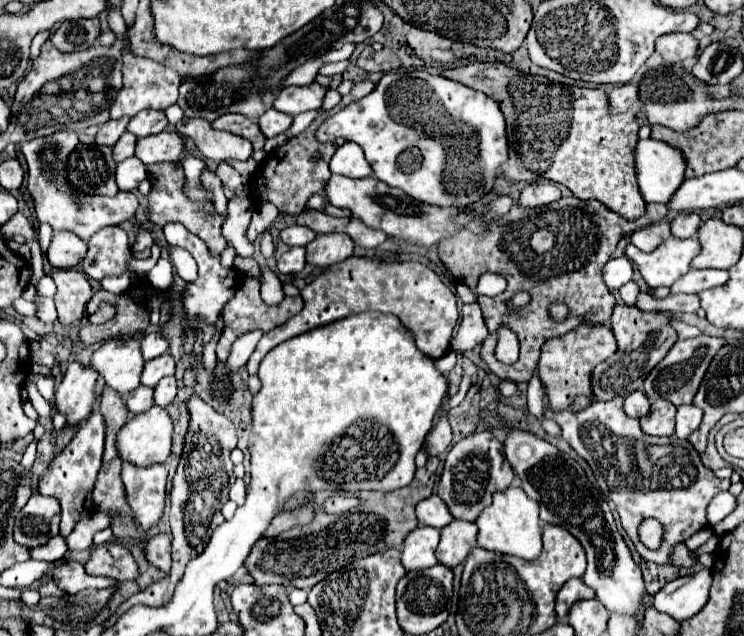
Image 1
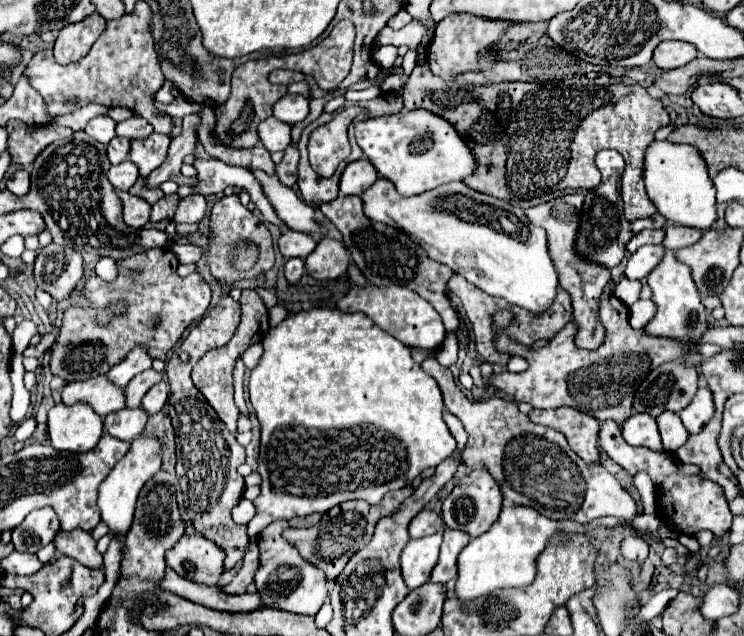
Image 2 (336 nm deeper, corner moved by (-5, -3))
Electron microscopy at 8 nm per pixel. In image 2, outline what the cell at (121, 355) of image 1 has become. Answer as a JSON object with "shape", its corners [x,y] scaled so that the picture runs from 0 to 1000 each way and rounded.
{"shape":[[[133,588],[120,597],[103,597],[87,604],[82,623],[85,623],[85,635],[120,632],[133,654],[144,654],[147,648],[157,648],[168,642],[165,616],[168,610],[149,604],[149,597],[144,597],[141,588]]]}

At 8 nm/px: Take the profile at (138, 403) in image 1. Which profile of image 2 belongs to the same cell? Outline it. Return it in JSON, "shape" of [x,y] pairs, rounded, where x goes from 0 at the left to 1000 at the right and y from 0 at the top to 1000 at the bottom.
{"shape":[[[165,642],[160,648],[149,648],[149,654],[141,657],[141,679],[160,692],[176,695],[192,679],[198,654],[200,651],[192,648],[190,642]]]}

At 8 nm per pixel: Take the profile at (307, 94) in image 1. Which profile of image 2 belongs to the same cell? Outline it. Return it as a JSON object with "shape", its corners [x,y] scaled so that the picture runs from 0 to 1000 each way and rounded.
{"shape":[[[383,148],[367,167],[367,182],[386,195],[399,195],[415,179],[415,157],[405,148]]]}

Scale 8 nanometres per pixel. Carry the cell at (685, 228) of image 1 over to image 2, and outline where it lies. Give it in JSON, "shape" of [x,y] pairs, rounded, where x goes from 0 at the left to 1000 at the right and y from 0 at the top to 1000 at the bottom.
{"shape":[[[902,352],[894,358],[894,377],[891,377],[891,387],[899,390],[899,393],[913,393],[913,390],[921,390],[921,387],[929,387],[934,384],[945,365],[937,362],[937,358],[923,358],[923,355],[913,355],[913,352]]]}

